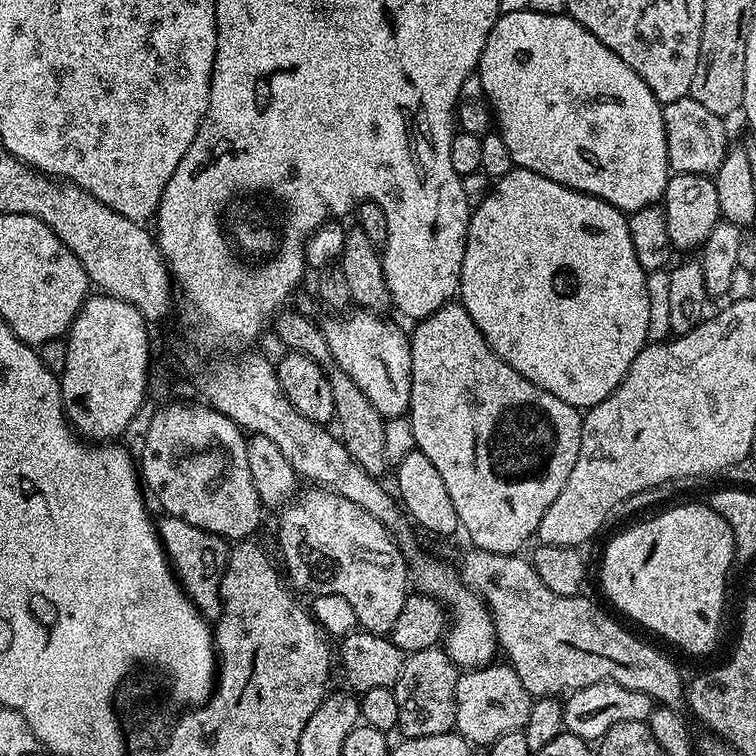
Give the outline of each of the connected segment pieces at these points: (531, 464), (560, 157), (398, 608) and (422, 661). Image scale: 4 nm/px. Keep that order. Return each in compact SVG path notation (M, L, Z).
M443 304L411 329L412 385L406 417L412 424L415 447L434 462L458 510L460 527L473 545L494 554L511 556L536 536L542 514L562 494L574 462L578 462L582 416L518 374L492 350L463 304Z
M527 10L503 13L486 38L478 75L483 99L491 107L495 127L515 167L597 196L625 214L663 201L670 177L663 107L636 71L577 20L567 14L551 16Z
M315 486L309 489L309 492L301 491L294 502L279 513L280 552L288 567L287 583L297 593L309 592L309 597L312 598L322 594L342 594L342 598L346 598L346 602L354 606L356 623L363 631L391 633L394 622L398 622L398 614L402 614L402 606L410 595L410 564L406 556L404 560L396 545L397 537L388 531L385 524L378 522L374 514L362 510L362 506L354 506L350 498L342 498Z
M443 647L427 648L411 653L405 659L402 666L402 674L398 678L394 689L398 698L398 718L400 719L399 731L405 737L413 736L422 738L430 734L442 734L451 732L456 727L456 681L458 679L458 669L456 663L452 661Z

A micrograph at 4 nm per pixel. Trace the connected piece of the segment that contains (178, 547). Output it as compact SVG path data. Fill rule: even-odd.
M164 514L158 520L160 543L168 553L168 563L176 574L176 579L183 586L185 594L194 602L194 606L209 622L220 619L224 603L220 597L220 587L224 571L228 569L229 541L218 534L202 530L198 526L190 526L190 522L182 522L182 518Z

